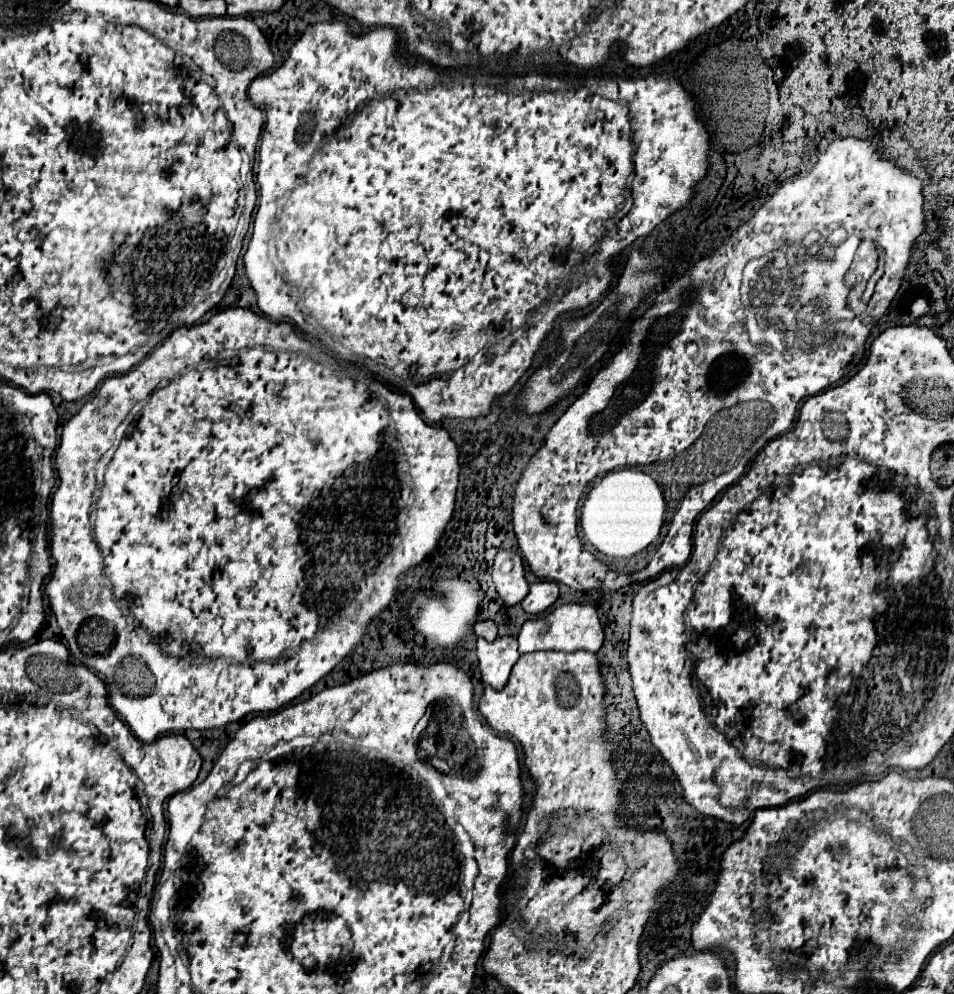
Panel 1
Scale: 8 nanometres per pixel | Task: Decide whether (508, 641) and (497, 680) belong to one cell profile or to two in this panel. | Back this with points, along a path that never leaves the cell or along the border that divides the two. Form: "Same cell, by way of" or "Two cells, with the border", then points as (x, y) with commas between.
Same cell, by way of (495, 652), (495, 679)

